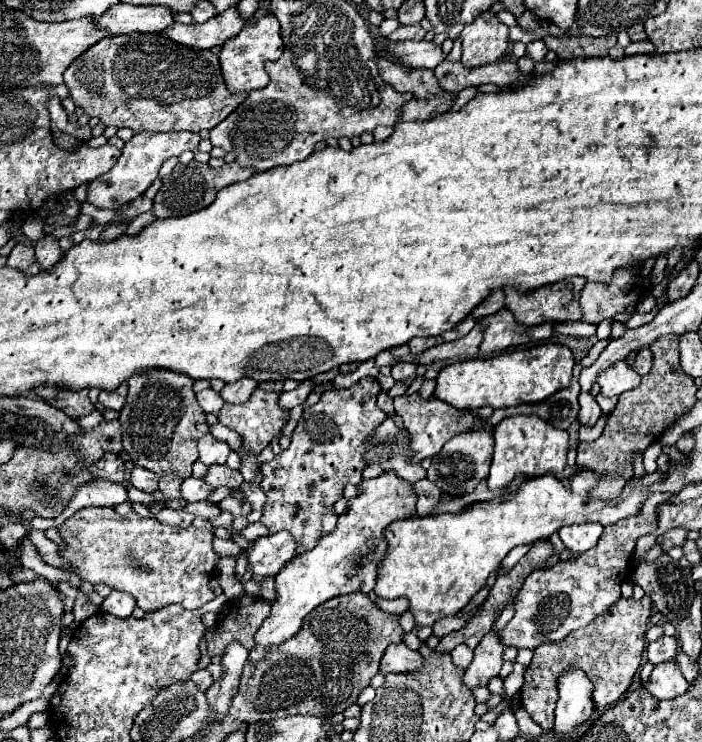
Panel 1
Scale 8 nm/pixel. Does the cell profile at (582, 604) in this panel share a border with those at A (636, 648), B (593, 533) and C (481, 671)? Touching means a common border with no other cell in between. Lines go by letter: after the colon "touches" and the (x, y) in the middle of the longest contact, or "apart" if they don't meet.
A: touches (579, 628)
B: touches (595, 544)
C: touches (501, 640)

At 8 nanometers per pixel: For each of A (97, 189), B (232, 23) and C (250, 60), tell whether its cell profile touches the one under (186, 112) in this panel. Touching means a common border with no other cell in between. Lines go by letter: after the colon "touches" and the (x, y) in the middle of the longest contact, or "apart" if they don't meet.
A: touches (167, 131)
B: touches (183, 44)
C: touches (225, 82)

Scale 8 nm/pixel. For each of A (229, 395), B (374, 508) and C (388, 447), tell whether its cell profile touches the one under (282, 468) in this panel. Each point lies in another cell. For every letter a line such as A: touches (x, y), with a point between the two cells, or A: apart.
A: apart
B: touches (320, 535)
C: touches (368, 438)

